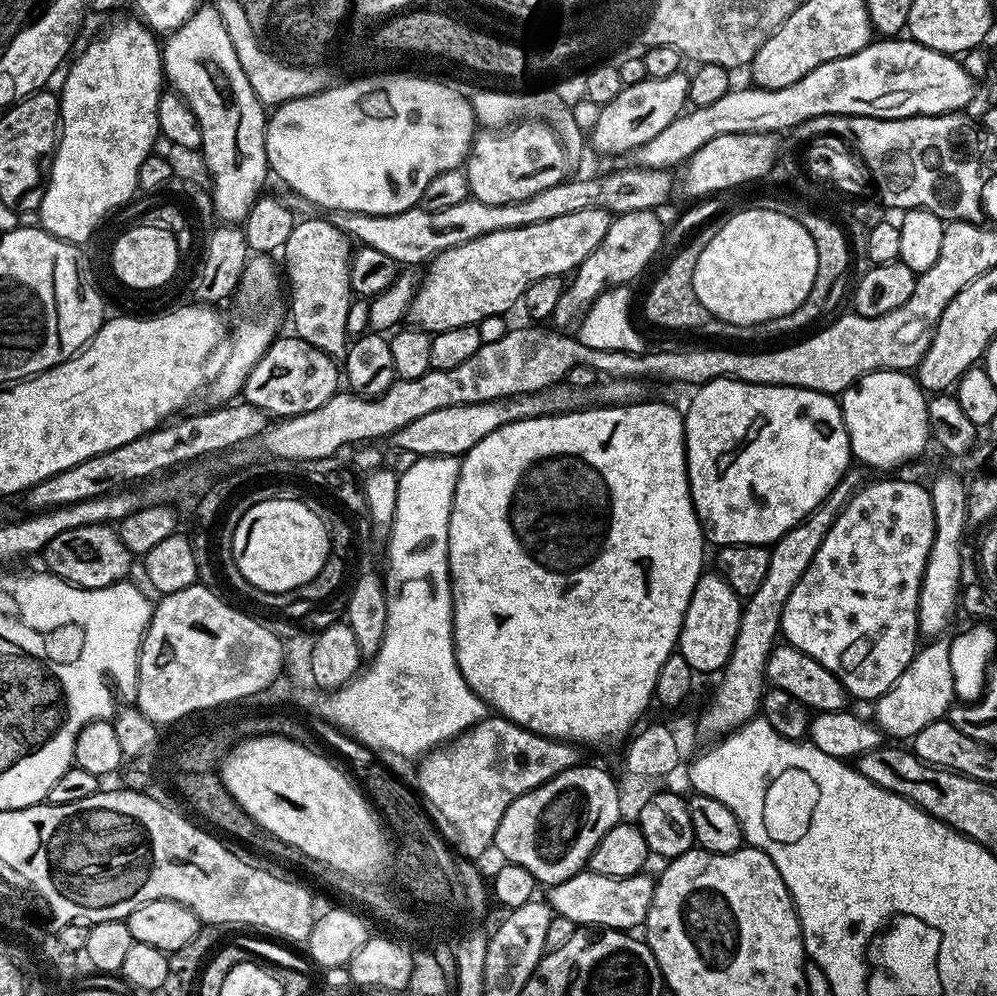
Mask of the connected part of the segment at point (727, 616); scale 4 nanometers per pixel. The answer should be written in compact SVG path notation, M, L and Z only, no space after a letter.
M708 570L694 586L694 594L686 606L682 630L678 641L678 651L686 662L690 662L693 673L719 673L728 663L732 647L738 634L742 600L730 590L730 586L715 570Z

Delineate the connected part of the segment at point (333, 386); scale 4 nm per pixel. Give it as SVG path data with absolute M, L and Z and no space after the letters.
M295 334L283 336L273 340L266 354L258 358L246 378L242 393L243 403L253 404L272 418L318 410L322 402L336 395L342 384L342 372L335 359Z

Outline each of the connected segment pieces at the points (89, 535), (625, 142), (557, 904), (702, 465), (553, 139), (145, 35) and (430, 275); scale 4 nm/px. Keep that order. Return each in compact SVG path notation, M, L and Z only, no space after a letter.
M111 524L78 526L74 530L62 530L43 550L43 567L51 575L67 584L77 584L79 588L105 588L125 579L132 568L134 557L126 546L122 546L119 531Z
M683 71L670 74L666 78L645 78L636 84L624 87L614 98L614 102L603 105L592 124L592 144L600 152L609 152L612 156L620 156L623 152L632 154L646 142L657 137L662 130L666 129L675 119L681 116L688 104L688 76Z
M582 871L547 889L546 902L555 915L570 918L578 926L595 926L597 929L636 930L648 918L656 880L648 874L626 878L606 878L606 874Z
M712 380L709 384L699 385L695 389L696 397L688 404L688 412L683 413L684 417L684 451L688 457L688 489L692 491L692 505L696 511L696 516L700 520L700 527L703 528L705 537L709 541L712 540L716 546L723 546L726 544L766 544L773 545L778 538L782 538L782 534L786 534L786 530L790 530L797 522L804 520L806 514L810 514L810 510L814 510L814 506L821 504L824 499L830 494L830 490L834 490L834 486L844 476L845 472L849 471L850 465L853 463L854 457L852 454L852 447L850 446L850 438L848 431L844 425L844 415L840 409L840 401L835 395L827 392L819 392L818 390L806 390L805 388L795 388L794 386L774 386L773 384L751 384L750 382L742 382L741 380Z
M524 118L503 130L484 130L473 139L472 151L466 161L468 191L471 199L481 200L487 204L505 204L506 202L522 202L522 198L530 198L530 194L538 194L550 186L565 179L564 143L556 136L551 124L539 118Z
M131 18L132 20L120 20L101 40L96 40L93 44L88 44L84 48L84 53L71 61L72 69L68 72L68 77L64 80L64 85L58 88L60 98L60 126L58 129L58 139L56 142L56 157L52 159L52 168L48 171L48 182L44 185L44 197L38 209L39 227L49 232L51 236L57 236L60 240L66 240L69 244L84 246L84 243L91 238L96 232L96 227L100 224L100 219L107 212L112 212L115 208L120 208L132 195L137 195L138 189L138 170L142 166L142 162L146 162L148 156L153 155L152 147L155 138L158 135L159 118L158 106L162 89L165 87L164 65L162 63L162 48L158 43L157 37L151 28L139 18Z
M587 208L586 210L574 210L574 214L562 214L562 218L550 218L550 222L534 222L534 226L518 226L510 230L494 230L490 234L482 234L470 242L462 242L462 246L454 246L442 254L438 254L427 265L428 273L422 276L419 281L414 298L408 307L407 323L413 329L420 329L429 334L435 334L442 330L454 330L454 326L466 326L467 324L477 325L480 320L490 318L491 315L504 316L507 308L512 308L521 303L524 291L530 286L530 282L538 282L538 278L550 278L551 276L564 276L565 274L575 273L580 263L606 238L606 230L610 230L613 217L604 208Z

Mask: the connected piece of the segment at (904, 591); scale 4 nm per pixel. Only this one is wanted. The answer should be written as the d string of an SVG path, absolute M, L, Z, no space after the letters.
M876 480L873 484L868 482L857 488L855 494L848 499L848 505L838 514L834 526L830 526L830 534L826 534L822 546L818 546L818 554L814 554L814 562L810 562L806 574L802 574L802 578L798 578L798 586L794 586L794 590L790 590L790 598L786 598L786 606L782 610L780 619L783 639L792 647L810 654L810 658L822 662L822 666L826 666L826 670L830 670L830 674L834 674L838 678L838 682L842 682L849 697L856 699L857 696L860 700L875 702L883 692L890 690L890 686L894 686L894 682L902 674L902 670L906 670L909 662L916 657L918 651L916 615L920 601L920 587L930 554L930 546L933 542L934 502L931 491L925 485L923 488L922 485L915 484L912 480Z

